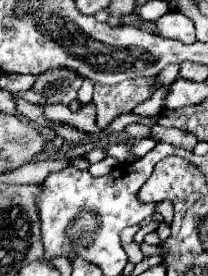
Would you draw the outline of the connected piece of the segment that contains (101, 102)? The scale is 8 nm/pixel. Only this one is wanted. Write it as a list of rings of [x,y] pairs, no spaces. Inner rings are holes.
[[[152,78],[148,80],[128,80],[114,86],[94,86],[94,106],[96,124],[106,128],[116,116],[132,112],[134,106],[142,104],[152,96]]]

